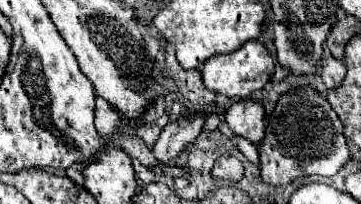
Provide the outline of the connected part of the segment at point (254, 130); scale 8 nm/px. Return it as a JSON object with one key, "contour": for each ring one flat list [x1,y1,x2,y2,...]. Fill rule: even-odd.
{"contour":[[240,99,230,105,226,111,226,123,228,127,248,139,250,143,260,143,264,139,264,127,266,127,266,111,262,103,252,99]]}

